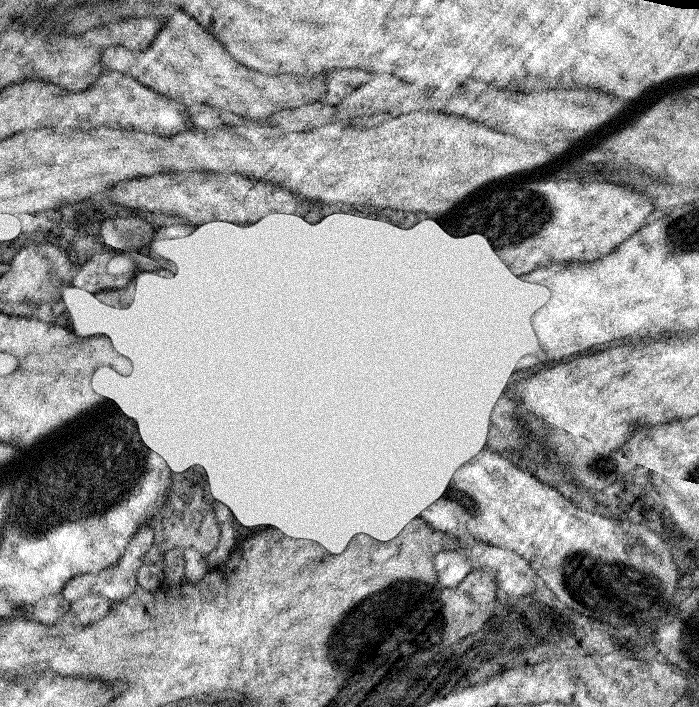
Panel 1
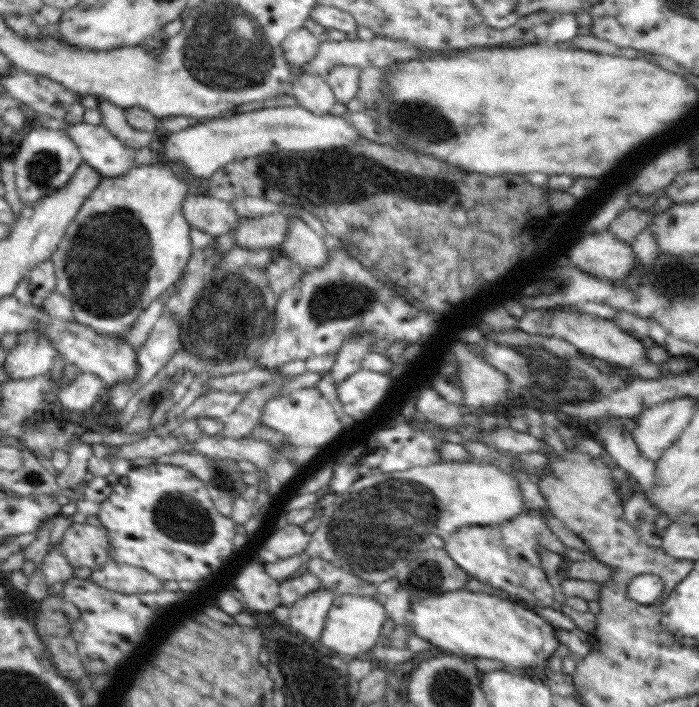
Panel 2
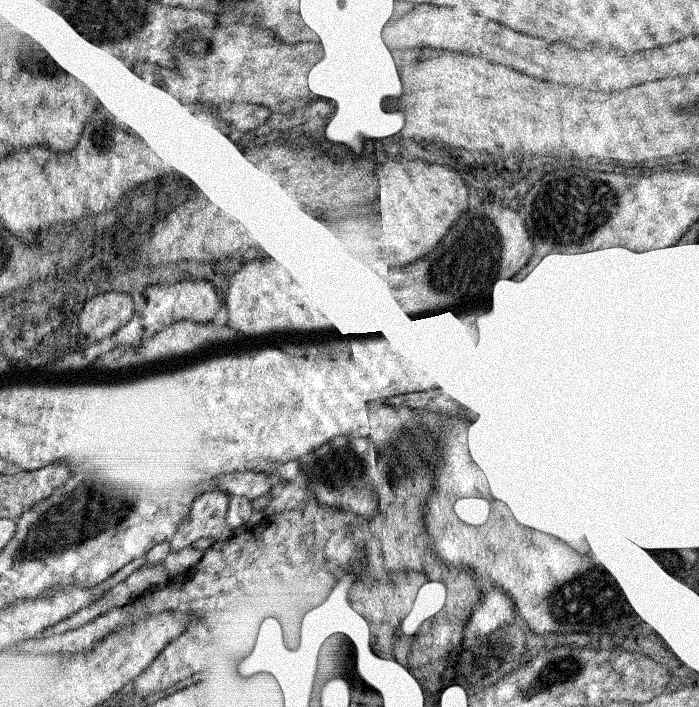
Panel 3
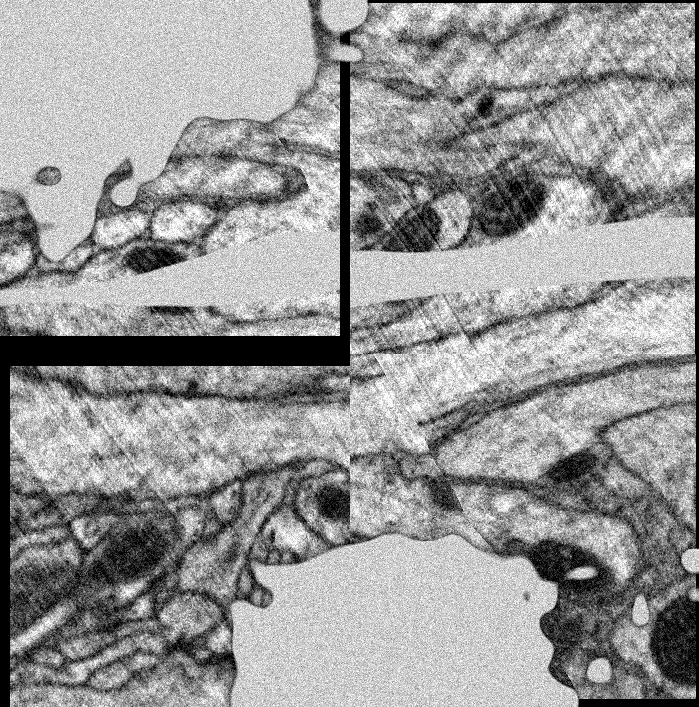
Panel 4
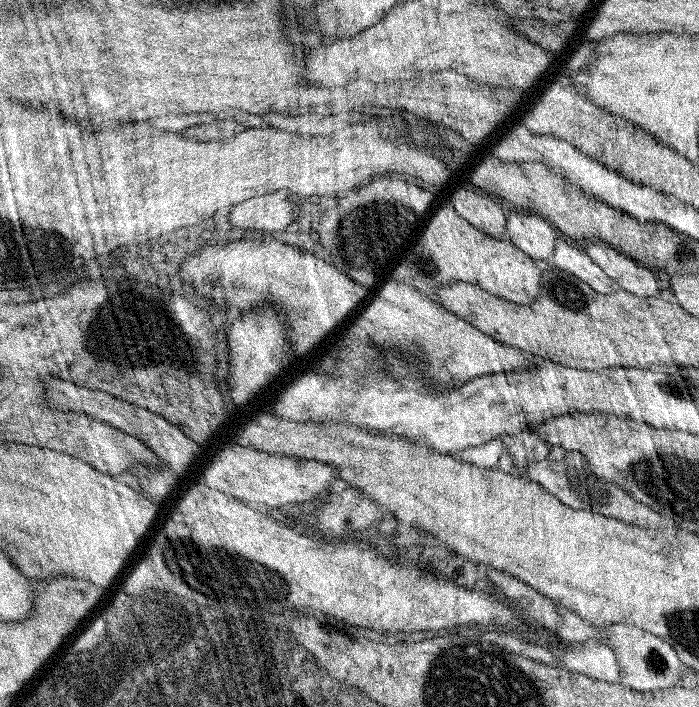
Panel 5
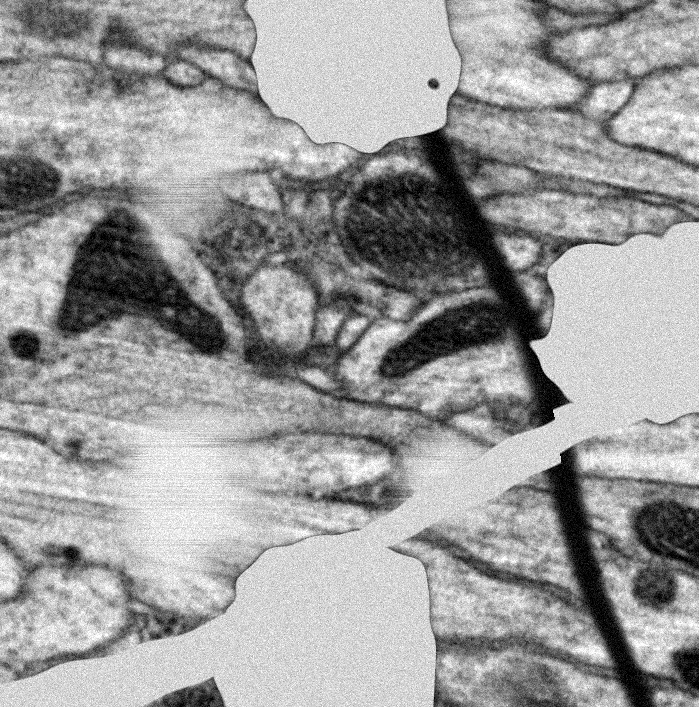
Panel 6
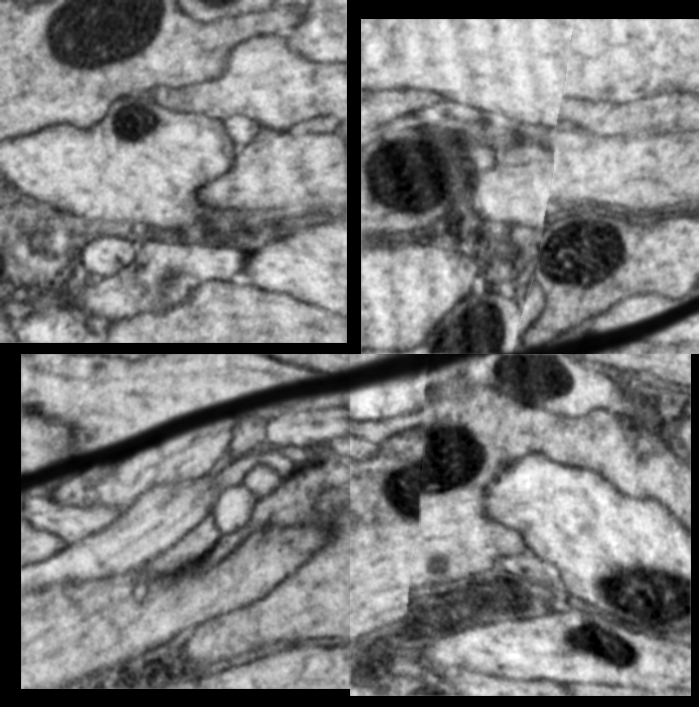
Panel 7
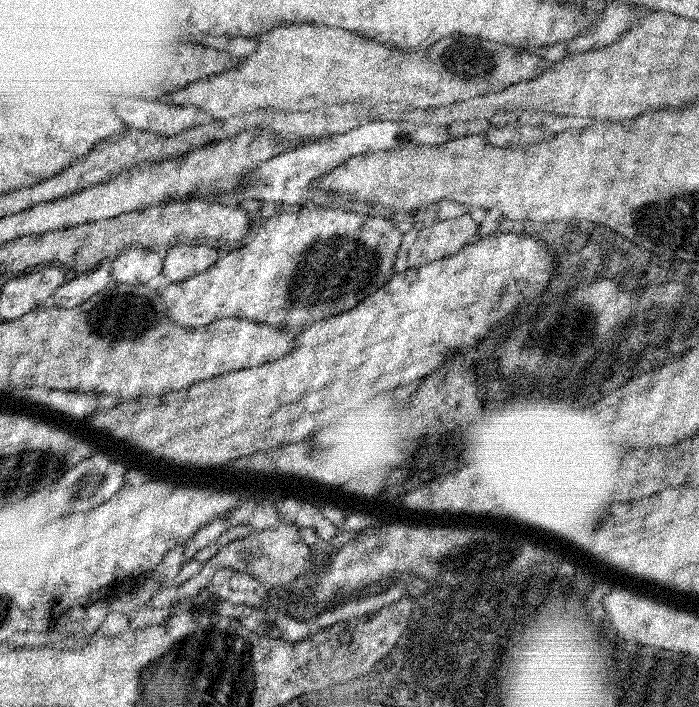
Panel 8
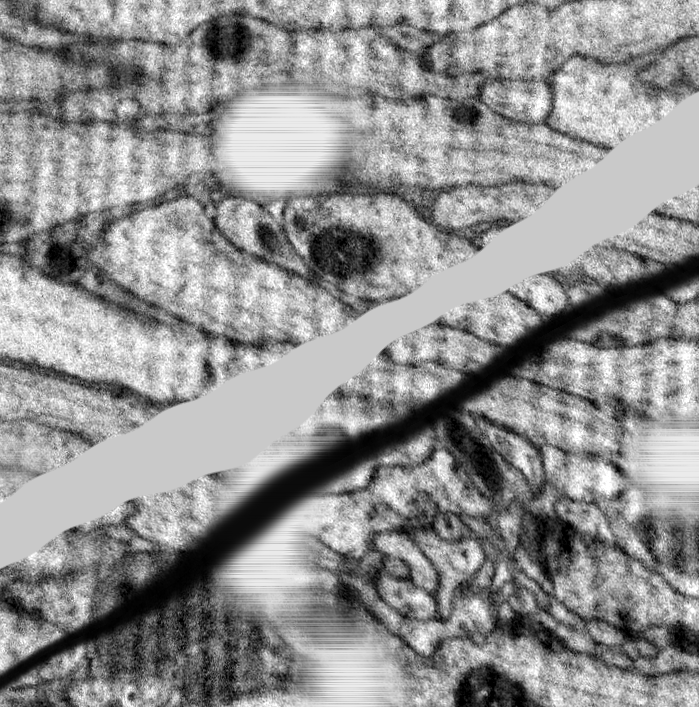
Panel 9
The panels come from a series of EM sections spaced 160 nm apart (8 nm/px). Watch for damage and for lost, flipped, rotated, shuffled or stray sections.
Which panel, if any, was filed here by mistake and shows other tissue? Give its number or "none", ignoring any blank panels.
2

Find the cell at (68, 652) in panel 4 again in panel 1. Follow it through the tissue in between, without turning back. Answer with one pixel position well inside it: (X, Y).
(122, 582)

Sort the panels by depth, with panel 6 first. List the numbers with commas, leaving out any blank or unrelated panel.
6, 5, 8, 9, 4, 1, 3, 7

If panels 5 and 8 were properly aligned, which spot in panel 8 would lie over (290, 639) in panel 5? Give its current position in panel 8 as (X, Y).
(410, 630)

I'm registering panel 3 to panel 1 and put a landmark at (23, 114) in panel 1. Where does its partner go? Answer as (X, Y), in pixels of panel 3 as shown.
(2, 189)

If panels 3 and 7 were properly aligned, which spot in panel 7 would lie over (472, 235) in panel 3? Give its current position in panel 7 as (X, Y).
(463, 312)

